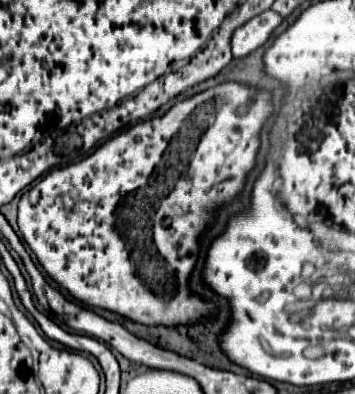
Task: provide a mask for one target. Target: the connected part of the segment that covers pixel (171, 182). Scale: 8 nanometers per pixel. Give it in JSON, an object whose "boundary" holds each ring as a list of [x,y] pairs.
{"boundary":[[[237,82],[217,84],[215,88],[209,88],[209,90],[201,92],[201,94],[195,94],[195,96],[187,98],[181,104],[175,104],[167,114],[163,114],[159,118],[145,120],[145,122],[141,122],[141,124],[137,124],[137,126],[133,126],[129,130],[123,130],[119,136],[109,138],[85,160],[81,160],[77,164],[71,164],[67,168],[51,170],[31,190],[27,190],[19,200],[19,232],[21,232],[23,240],[33,250],[33,254],[37,256],[37,260],[45,268],[45,272],[59,286],[69,290],[71,296],[81,300],[83,304],[107,308],[107,310],[117,312],[117,314],[121,314],[121,316],[125,316],[125,318],[129,318],[133,322],[147,324],[147,326],[195,324],[195,322],[203,320],[205,316],[211,316],[215,312],[213,306],[205,304],[199,296],[187,292],[187,278],[189,278],[189,274],[191,274],[191,270],[195,266],[197,250],[199,250],[197,236],[205,230],[207,222],[211,222],[213,210],[219,204],[225,204],[225,202],[233,200],[239,194],[239,190],[243,188],[245,176],[255,164],[255,156],[257,156],[257,148],[259,148],[259,130],[261,130],[263,120],[267,118],[267,114],[271,114],[271,110],[273,110],[269,98],[271,98],[269,92],[259,92],[259,90],[249,88],[245,84],[237,84]]]}

